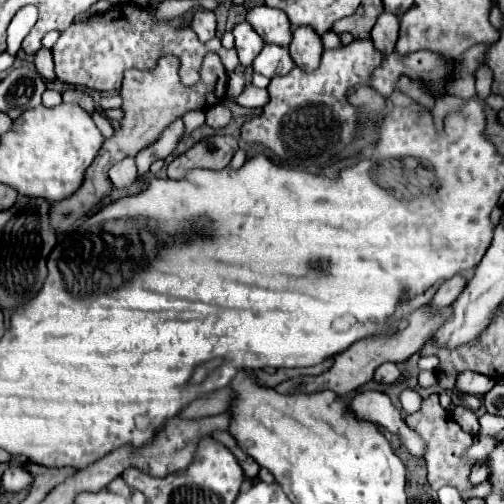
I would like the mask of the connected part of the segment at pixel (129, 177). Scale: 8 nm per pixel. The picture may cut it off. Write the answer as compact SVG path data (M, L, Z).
M127 158L125 162L117 162L111 170L109 170L109 178L113 182L115 188L125 188L131 186L137 180L137 168L135 168L135 160Z

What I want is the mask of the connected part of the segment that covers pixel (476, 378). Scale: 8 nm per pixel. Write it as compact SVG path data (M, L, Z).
M461 372L457 376L457 382L455 382L455 390L459 394L487 394L491 388L493 388L495 380L487 378L485 374L477 374L477 372Z

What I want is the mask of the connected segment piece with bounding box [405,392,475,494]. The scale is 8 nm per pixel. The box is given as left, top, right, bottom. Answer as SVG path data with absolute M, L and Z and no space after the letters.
M431 394L423 400L421 410L417 410L415 414L409 414L405 418L405 422L417 430L421 434L421 438L427 442L427 454L425 454L425 462L427 462L427 472L429 472L429 484L433 490L439 490L443 486L455 486L461 494L471 494L475 484L469 482L469 474L471 474L471 462L467 462L463 458L465 450L473 444L473 436L463 432L461 426L453 420L451 412L443 410L439 404L439 394Z

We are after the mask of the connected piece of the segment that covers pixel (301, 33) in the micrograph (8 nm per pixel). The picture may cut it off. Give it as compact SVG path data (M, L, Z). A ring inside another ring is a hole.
M299 26L293 30L293 42L289 44L289 52L301 70L313 72L319 68L323 54L321 36L315 34L311 26Z

